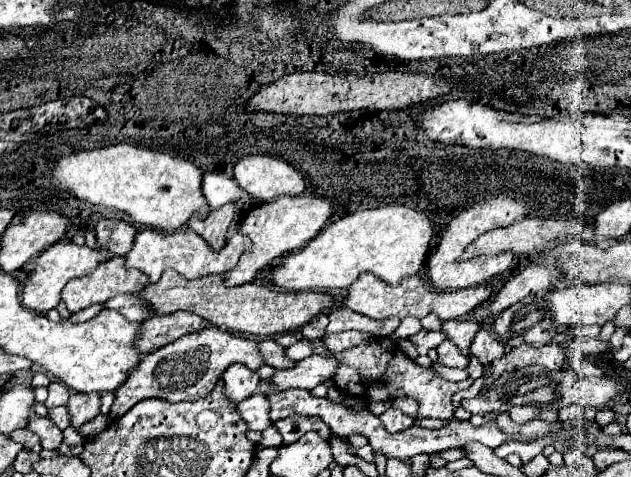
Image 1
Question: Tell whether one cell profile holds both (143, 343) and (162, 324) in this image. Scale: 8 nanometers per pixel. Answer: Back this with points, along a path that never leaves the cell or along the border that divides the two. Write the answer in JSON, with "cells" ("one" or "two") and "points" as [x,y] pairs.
{"cells":"one","points":[[151,332]]}

